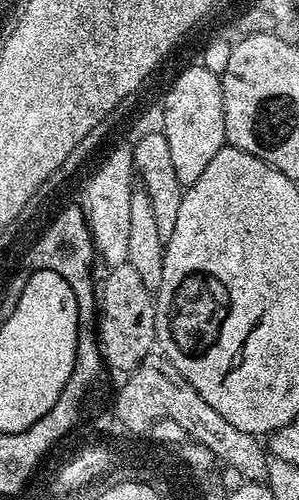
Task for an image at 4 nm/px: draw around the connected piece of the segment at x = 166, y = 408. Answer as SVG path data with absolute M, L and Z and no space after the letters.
M149 354L128 373L132 381L125 387L124 392L117 390L116 393L121 402L121 417L129 426L141 429L145 423L158 415L172 415L181 422L183 432L192 442L213 451L233 474L242 474L245 482L261 482L267 478L270 455L262 439L258 435L243 432L235 428L235 424L223 420L223 416L219 416L219 412L215 412L215 408L211 408L211 404L207 404L207 400L203 400L203 396L199 396L199 392L195 392L191 384L187 384L179 368L171 364L171 360L165 358L163 368L159 368L159 364L151 364Z

